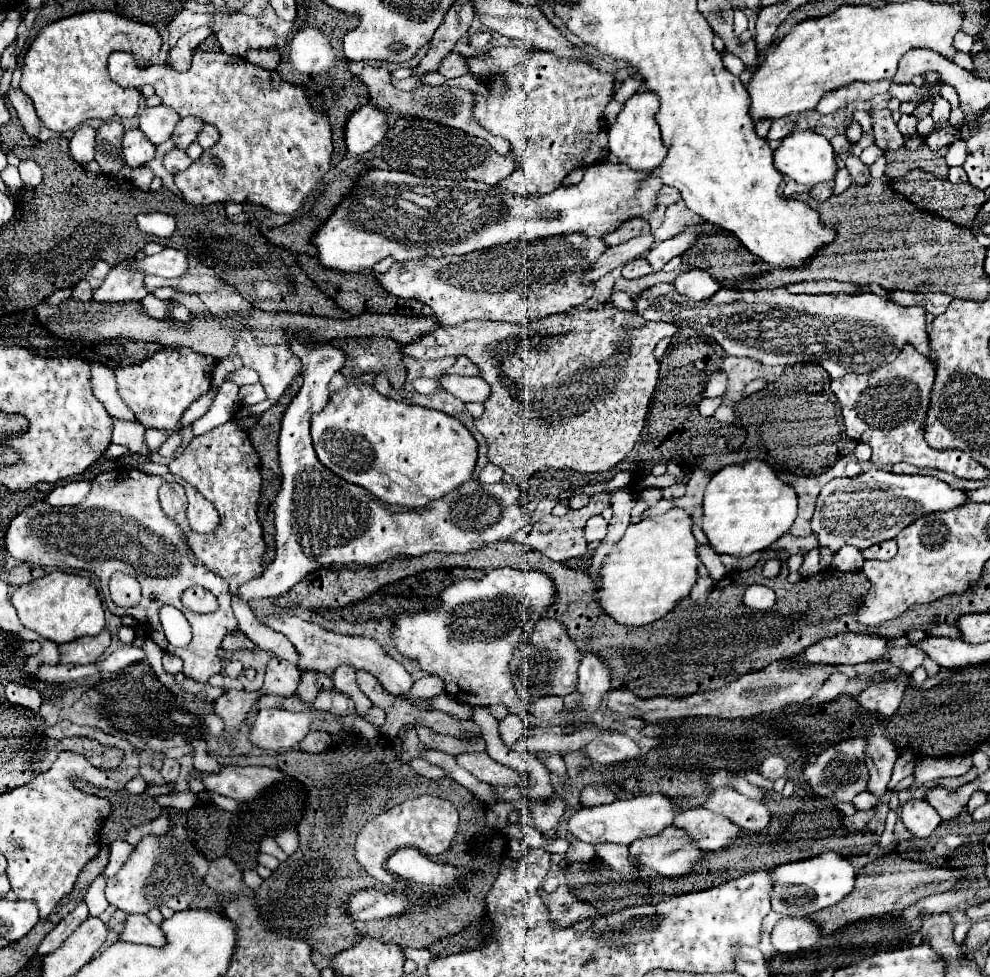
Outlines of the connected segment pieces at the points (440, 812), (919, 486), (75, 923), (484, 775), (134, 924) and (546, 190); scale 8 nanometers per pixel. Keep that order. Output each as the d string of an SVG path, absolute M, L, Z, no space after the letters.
M420 796L416 800L408 800L400 806L396 806L396 810L388 810L380 816L376 816L372 822L368 822L354 844L354 854L356 854L356 862L378 882L386 884L386 886L396 886L396 876L390 874L384 868L384 862L400 848L416 848L420 850L424 856L438 856L444 850L448 850L454 834L458 828L458 812L454 808L454 804L450 804L448 800L442 798L434 798L434 796Z
M866 470L858 476L842 476L842 478L834 478L830 480L816 502L814 508L814 516L812 516L812 532L818 536L818 546L820 548L828 548L832 552L838 552L842 546L852 544L860 550L872 546L872 544L880 544L884 540L892 540L896 538L896 534L912 524L916 518L920 518L922 514L930 514L930 512L944 512L944 510L952 510L960 504L964 504L968 498L962 490L950 490L950 486L946 482L940 482L932 476L900 476L888 470Z
M80 902L68 916L62 918L62 922L42 940L42 944L38 946L38 956L46 956L50 952L54 952L84 920L88 918L88 906L86 902Z
M486 752L458 754L456 762L460 768L474 774L480 782L486 782L492 786L514 786L514 784L522 784L522 780L524 780L522 774L494 762Z
M130 914L120 938L124 942L148 944L148 946L164 946L166 944L166 936L160 930L160 926L152 924L146 914Z
M534 52L528 62L514 66L504 72L506 92L498 94L488 86L488 92L474 92L472 116L478 120L482 128L486 128L494 136L502 136L512 144L512 152L516 154L516 170L504 182L502 188L520 194L520 196L542 196L554 192L564 176L576 168L586 168L592 164L600 164L610 154L608 150L608 128L604 118L606 104L614 98L614 74L602 72L594 64L586 64L574 58L558 58L552 52Z

